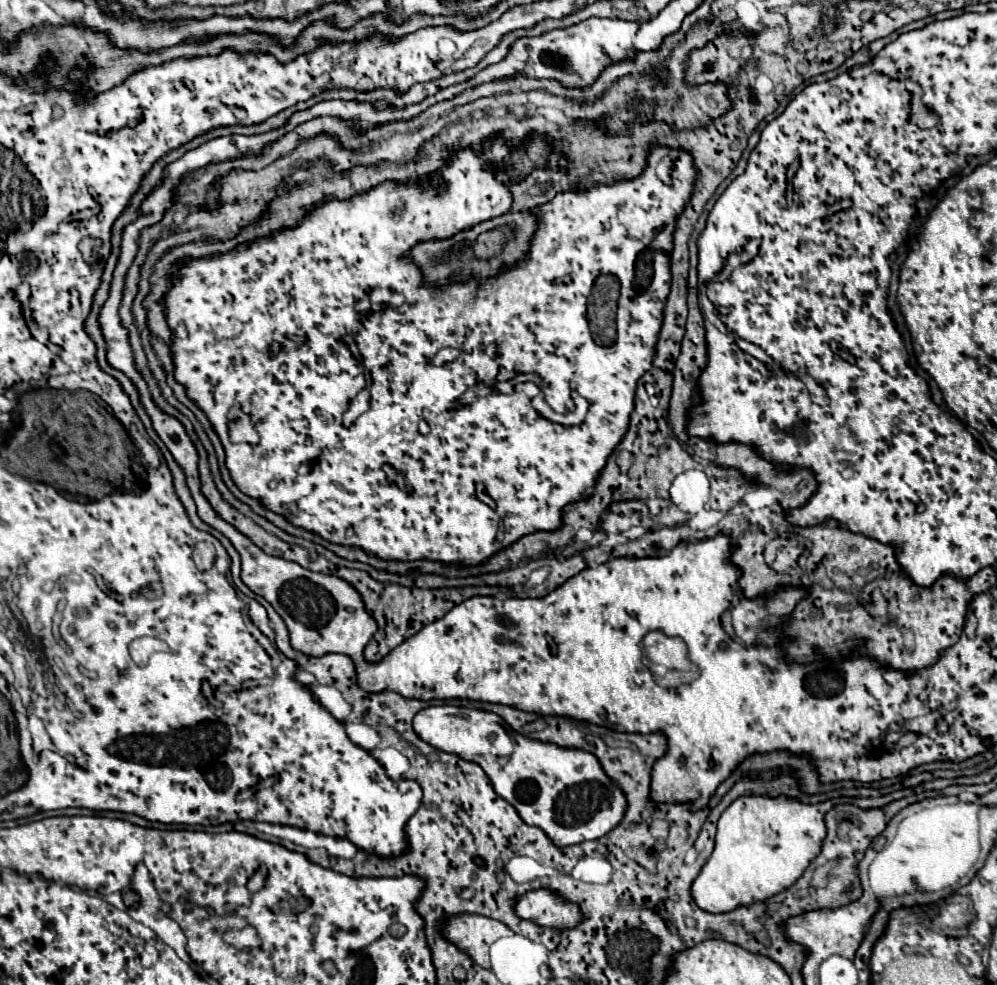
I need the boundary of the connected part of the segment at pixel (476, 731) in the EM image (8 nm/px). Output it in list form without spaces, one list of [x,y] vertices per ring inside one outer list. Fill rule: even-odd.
[[[450,704],[428,706],[420,710],[414,716],[414,730],[430,746],[442,752],[458,754],[464,760],[480,764],[488,774],[488,778],[492,780],[496,794],[508,800],[518,810],[518,814],[526,824],[542,828],[556,846],[570,846],[570,844],[580,844],[584,840],[598,840],[606,836],[612,828],[616,828],[626,816],[628,810],[626,794],[612,782],[612,778],[608,778],[608,774],[604,774],[600,762],[596,762],[596,756],[588,750],[562,748],[552,742],[540,742],[524,734],[514,734],[514,730],[506,726],[504,718],[494,712],[450,706]]]

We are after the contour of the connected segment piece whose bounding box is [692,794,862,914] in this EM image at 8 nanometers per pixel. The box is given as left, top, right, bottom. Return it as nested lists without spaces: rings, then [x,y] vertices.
[[[740,796],[718,820],[716,846],[700,876],[692,884],[694,902],[712,914],[730,912],[754,900],[770,896],[792,886],[808,864],[818,856],[826,836],[824,814],[840,802],[862,802],[860,798],[832,798],[818,804],[804,804],[790,796]]]

